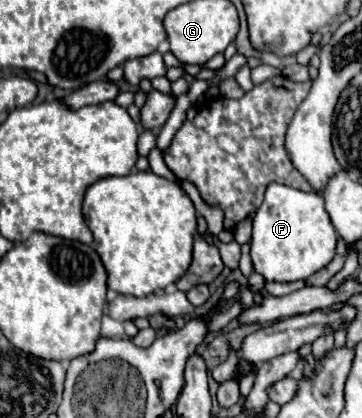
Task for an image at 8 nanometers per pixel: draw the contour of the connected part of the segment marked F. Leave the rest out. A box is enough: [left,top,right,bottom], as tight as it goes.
[250,183,338,283]

